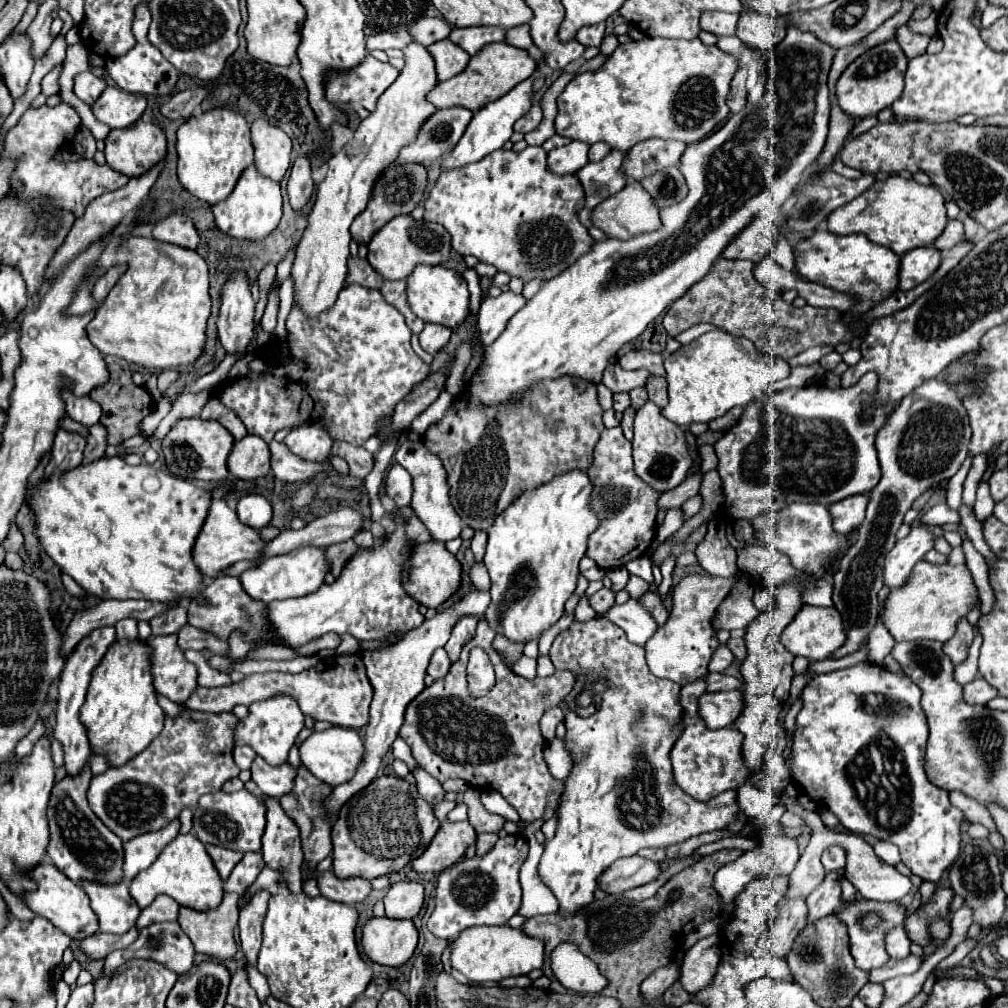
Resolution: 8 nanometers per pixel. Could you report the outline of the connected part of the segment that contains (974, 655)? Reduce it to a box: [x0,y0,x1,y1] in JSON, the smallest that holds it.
[956,632,982,686]

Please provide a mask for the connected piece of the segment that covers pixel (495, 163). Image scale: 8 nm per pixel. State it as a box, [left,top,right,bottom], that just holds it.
[424,146,594,282]

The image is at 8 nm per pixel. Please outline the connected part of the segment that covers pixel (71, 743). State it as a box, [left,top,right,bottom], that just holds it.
[54,626,116,776]

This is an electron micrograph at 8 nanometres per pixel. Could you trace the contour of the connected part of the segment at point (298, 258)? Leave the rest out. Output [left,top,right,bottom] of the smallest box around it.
[290,42,438,318]

